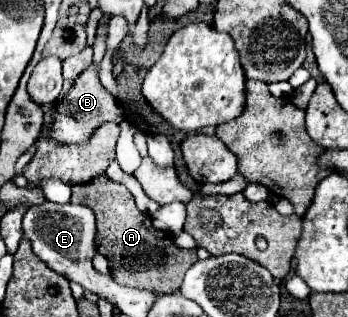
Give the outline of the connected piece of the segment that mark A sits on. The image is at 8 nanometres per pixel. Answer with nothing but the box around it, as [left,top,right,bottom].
[70,174,198,294]

